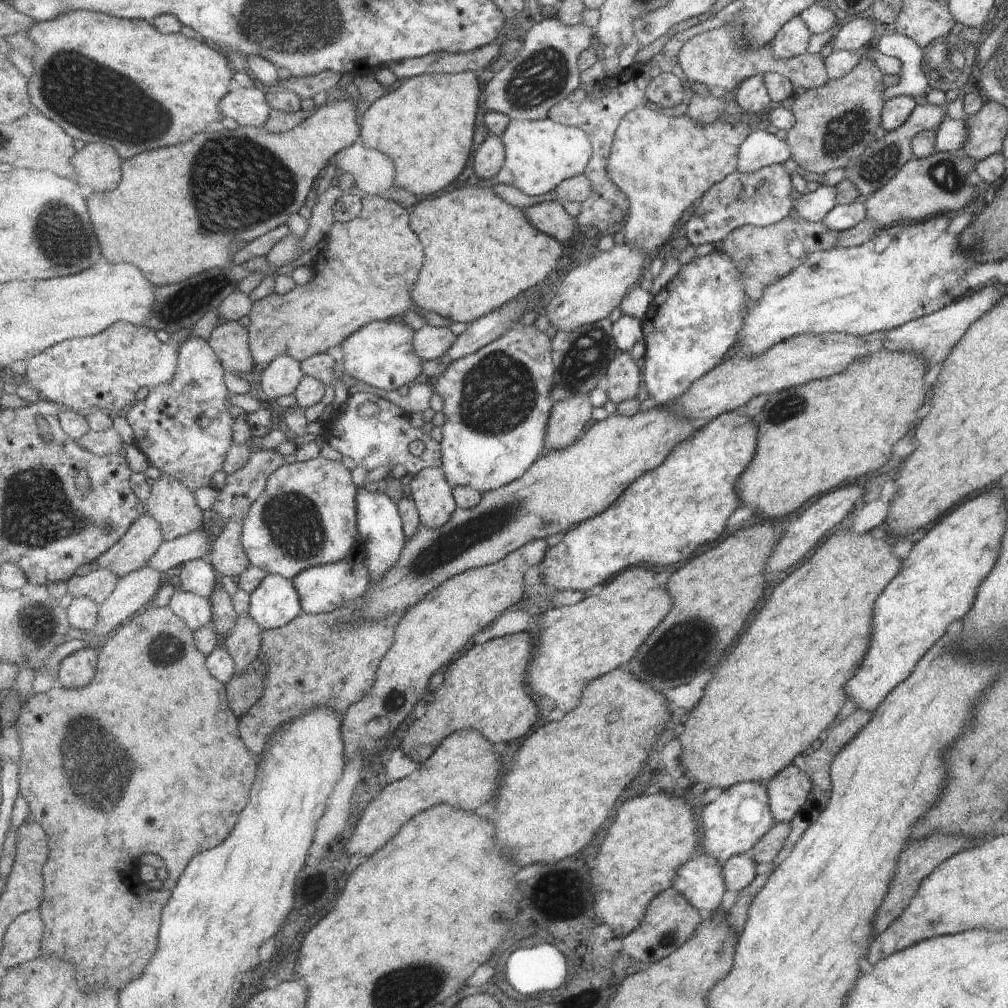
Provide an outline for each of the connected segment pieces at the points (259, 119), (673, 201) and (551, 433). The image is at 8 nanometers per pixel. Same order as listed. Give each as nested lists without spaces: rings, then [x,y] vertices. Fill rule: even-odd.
[[[259,84],[254,88],[235,85],[220,107],[225,117],[247,127],[263,127],[269,122],[273,110],[266,89]]]
[[[650,105],[629,112],[618,132],[608,159],[607,175],[626,194],[630,201],[630,212],[622,225],[625,238],[636,251],[648,254],[654,248],[667,245],[678,223],[684,220],[685,212],[693,206],[709,188],[732,174],[738,168],[739,146],[752,128],[735,117],[720,115],[714,122],[700,123],[689,114],[665,116]]]
[[[576,395],[554,404],[543,455],[555,449],[572,446],[585,434],[585,426],[593,418],[593,404],[589,395]]]

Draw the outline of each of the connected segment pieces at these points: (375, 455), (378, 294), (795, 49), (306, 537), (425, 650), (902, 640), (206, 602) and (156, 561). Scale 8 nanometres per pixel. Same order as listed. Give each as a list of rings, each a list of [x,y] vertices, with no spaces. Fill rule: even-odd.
[[[359,392],[350,396],[345,412],[339,414],[334,413],[326,423],[329,430],[328,444],[342,456],[351,458],[356,465],[362,466],[367,471],[383,465],[391,466],[391,468],[404,465],[408,472],[415,476],[424,469],[443,467],[442,445],[433,440],[430,434],[413,428],[409,424],[411,414],[393,402],[382,400],[373,394]],[[368,403],[377,404],[379,413],[375,417],[363,417],[359,413],[359,408]],[[414,440],[420,440],[426,446],[424,453],[419,457],[409,452],[409,446]]]
[[[363,195],[362,212],[348,222],[337,221],[329,232],[327,245],[312,260],[312,276],[304,286],[279,295],[273,292],[257,300],[250,315],[250,348],[255,370],[262,374],[277,357],[288,355],[297,361],[327,353],[329,348],[341,344],[355,332],[376,321],[402,321],[407,312],[419,312],[412,293],[418,284],[424,266],[421,240],[410,226],[411,211],[386,196]]]
[[[796,15],[775,32],[769,46],[776,58],[787,59],[806,52],[809,36],[803,20]]]
[[[316,457],[306,462],[285,464],[270,477],[266,492],[241,522],[242,544],[250,562],[267,574],[279,574],[294,580],[301,572],[318,565],[344,560],[358,544],[358,487],[353,474],[341,462]]]
[[[536,539],[525,547],[518,549],[507,556],[504,560],[493,565],[475,568],[465,573],[448,579],[441,587],[435,588],[419,605],[412,607],[402,618],[402,622],[396,631],[395,643],[387,652],[387,655],[379,664],[376,673],[376,682],[368,697],[353,704],[348,712],[343,714],[344,728],[342,729],[343,741],[346,742],[346,766],[351,761],[362,760],[364,764],[364,776],[377,774],[379,763],[377,758],[383,752],[388,754],[392,750],[394,731],[409,714],[413,714],[415,705],[420,699],[431,680],[431,676],[443,668],[449,666],[449,662],[461,652],[469,640],[473,639],[478,632],[495,622],[498,617],[515,606],[523,599],[527,572],[532,567],[539,565],[546,559],[546,553],[550,550],[548,539]]]
[[[999,492],[993,496],[981,494],[955,508],[941,522],[937,522],[921,540],[913,543],[909,556],[900,562],[896,576],[875,598],[871,612],[868,648],[859,669],[843,686],[842,692],[846,700],[853,704],[855,710],[873,714],[885,696],[909,677],[925,652],[968,612],[976,589],[995,563],[1005,521],[1006,513]]]
[[[175,591],[168,606],[193,632],[212,624],[214,619],[210,600],[191,592]]]
[[[201,529],[171,541],[165,540],[148,566],[165,575],[169,568],[183,566],[196,559],[208,559],[211,547],[207,544],[207,534],[204,531]]]

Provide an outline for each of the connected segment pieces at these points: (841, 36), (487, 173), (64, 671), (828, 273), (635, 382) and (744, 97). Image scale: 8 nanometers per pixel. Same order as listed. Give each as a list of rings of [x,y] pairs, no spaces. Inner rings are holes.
[[[865,16],[847,18],[835,29],[832,50],[857,51],[872,45],[874,25]]]
[[[489,133],[475,151],[473,170],[480,180],[495,179],[506,164],[506,145],[501,136]]]
[[[89,647],[65,656],[59,670],[61,686],[70,689],[89,686],[98,670],[98,651]]]
[[[935,216],[919,223],[892,224],[888,227],[879,228],[867,243],[853,247],[832,247],[825,251],[818,251],[809,254],[803,260],[798,261],[796,268],[793,268],[787,275],[780,277],[778,281],[768,285],[762,293],[762,298],[758,302],[751,302],[751,306],[746,308],[742,319],[742,327],[738,329],[738,339],[735,340],[735,352],[733,356],[746,357],[753,359],[763,355],[768,349],[771,349],[776,343],[793,339],[802,335],[820,336],[828,333],[844,333],[845,335],[864,336],[875,331],[889,331],[898,328],[907,322],[926,316],[927,314],[943,309],[951,305],[956,299],[966,296],[971,291],[968,290],[966,283],[962,280],[965,272],[974,267],[975,263],[970,258],[970,253],[961,251],[958,248],[958,238],[949,235],[946,232],[948,226],[948,216]]]
[[[623,351],[610,365],[604,389],[615,404],[635,398],[643,384],[642,361],[635,362],[629,351]]]
[[[764,74],[743,80],[735,92],[738,113],[766,113],[772,106],[764,88]]]

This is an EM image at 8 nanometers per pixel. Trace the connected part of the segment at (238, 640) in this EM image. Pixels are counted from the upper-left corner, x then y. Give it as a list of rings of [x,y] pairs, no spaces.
[[[249,614],[238,616],[235,627],[221,637],[221,643],[233,656],[240,673],[258,656],[266,631]]]

